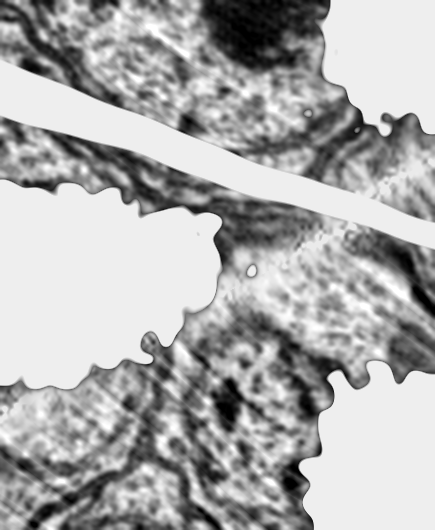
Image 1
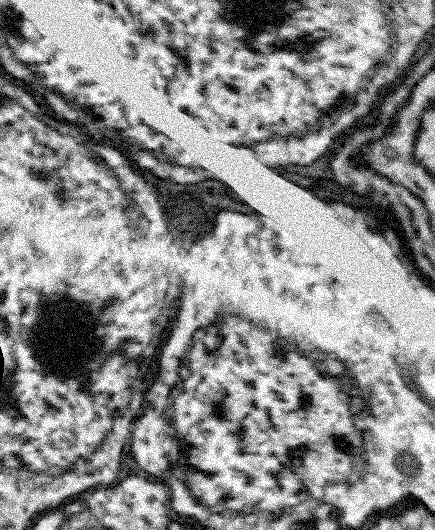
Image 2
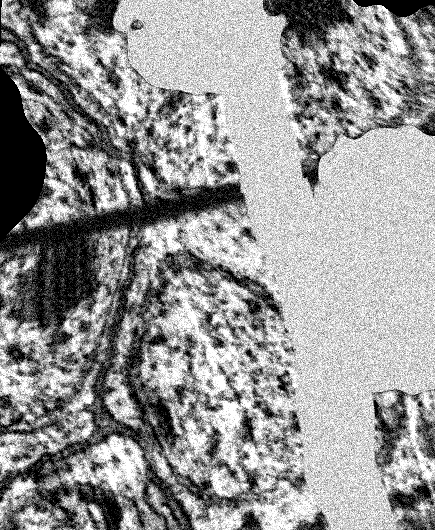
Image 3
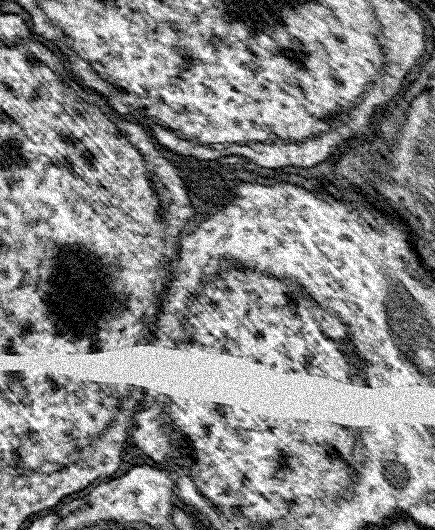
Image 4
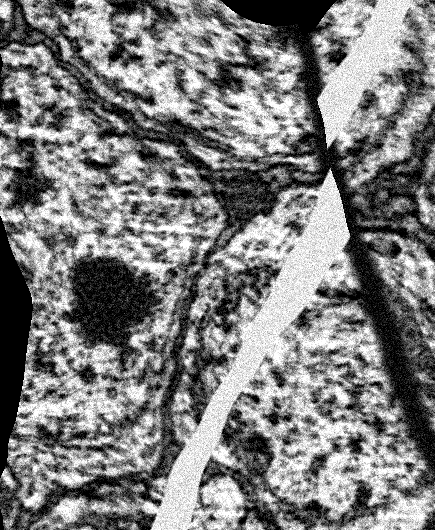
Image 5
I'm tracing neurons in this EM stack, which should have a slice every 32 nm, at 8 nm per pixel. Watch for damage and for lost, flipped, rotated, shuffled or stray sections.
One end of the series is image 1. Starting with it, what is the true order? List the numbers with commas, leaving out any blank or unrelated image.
1, 2, 4, 3, 5

